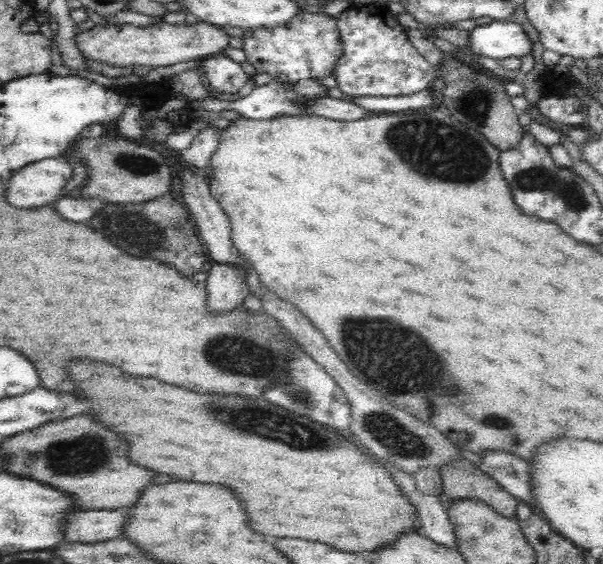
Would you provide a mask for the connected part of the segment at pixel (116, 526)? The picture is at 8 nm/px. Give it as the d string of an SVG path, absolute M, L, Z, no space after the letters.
M126 508L120 510L90 510L72 514L68 518L66 540L68 542L96 543L121 536Z

